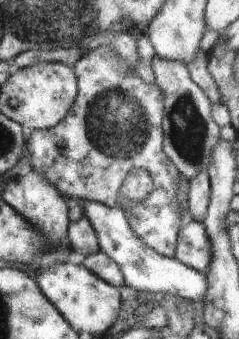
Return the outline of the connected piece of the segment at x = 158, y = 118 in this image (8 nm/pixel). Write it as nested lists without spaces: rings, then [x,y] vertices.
[[[102,44],[75,63],[72,68],[76,74],[77,94],[66,117],[52,129],[34,130],[27,134],[30,167],[42,174],[62,196],[98,202],[108,207],[116,204],[118,191],[132,169],[147,171],[154,189],[144,201],[130,206],[126,211],[127,220],[136,237],[149,248],[167,258],[174,258],[184,214],[175,202],[180,173],[163,150],[164,95],[157,85],[145,83],[138,75],[124,75],[117,65],[118,58],[109,45]]]

